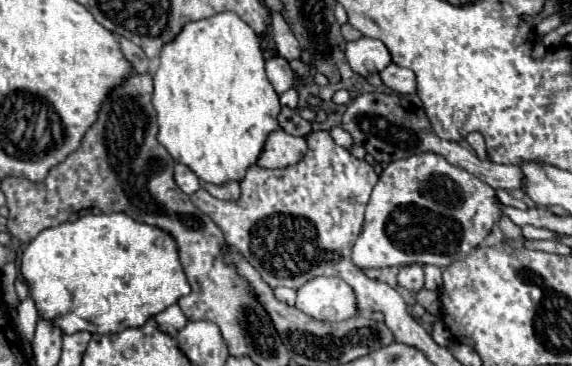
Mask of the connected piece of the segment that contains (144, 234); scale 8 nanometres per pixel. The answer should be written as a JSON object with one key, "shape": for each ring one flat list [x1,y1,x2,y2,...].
{"shape":[[125,212,87,214,77,222,65,222,43,230,25,248,21,256,21,274,31,288,31,298,37,304,39,316,49,318,65,334,81,330,109,334,121,332,123,328,137,328,143,326,149,316,159,314,191,292,173,236,161,228,133,220]]}

